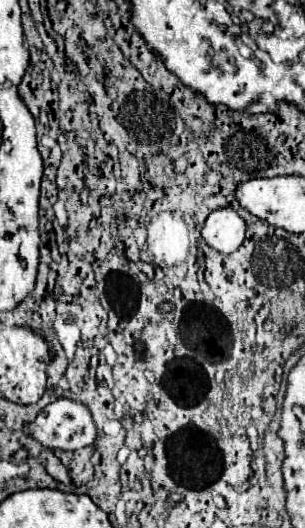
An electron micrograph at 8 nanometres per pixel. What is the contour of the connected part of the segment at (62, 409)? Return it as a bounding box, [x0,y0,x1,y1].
[27,399,99,451]

